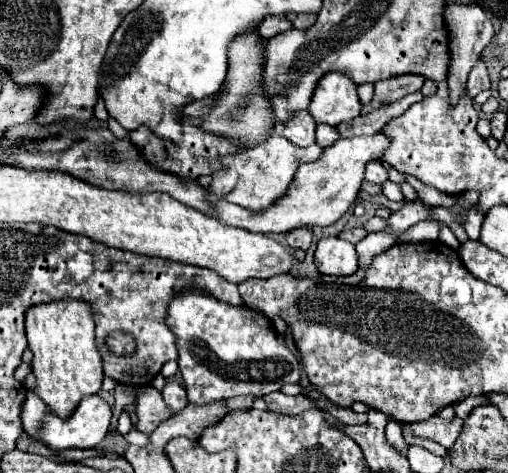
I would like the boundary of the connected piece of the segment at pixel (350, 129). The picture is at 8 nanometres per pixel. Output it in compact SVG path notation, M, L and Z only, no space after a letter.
M414 92L414 94L410 94L410 96L406 96L406 98L390 104L390 106L386 106L382 110L370 110L370 114L362 114L362 116L350 120L350 122L342 122L338 126L338 132L344 138L362 136L362 134L376 134L376 132L382 130L382 126L388 120L400 116L402 112L406 112L412 104L416 104L420 100L422 100L422 94L420 92Z

